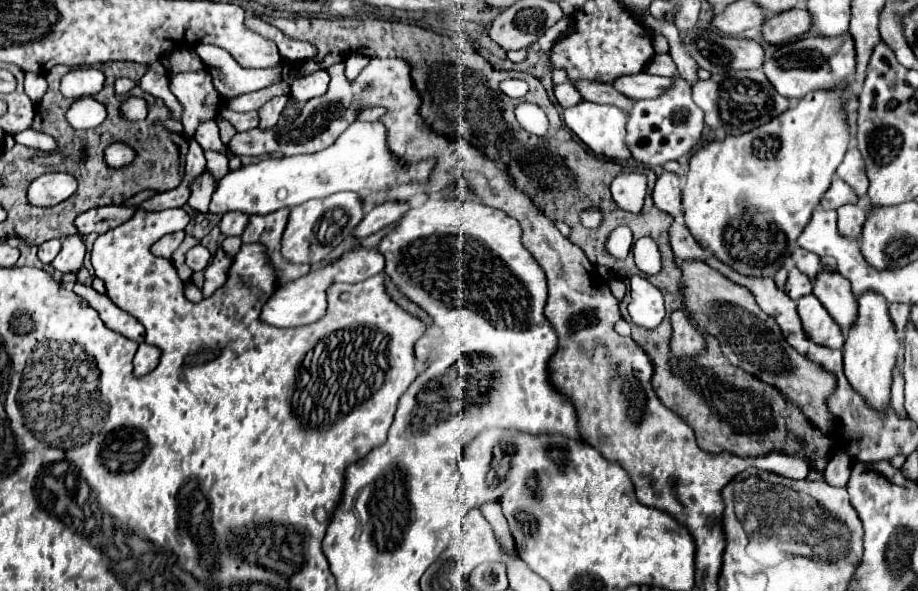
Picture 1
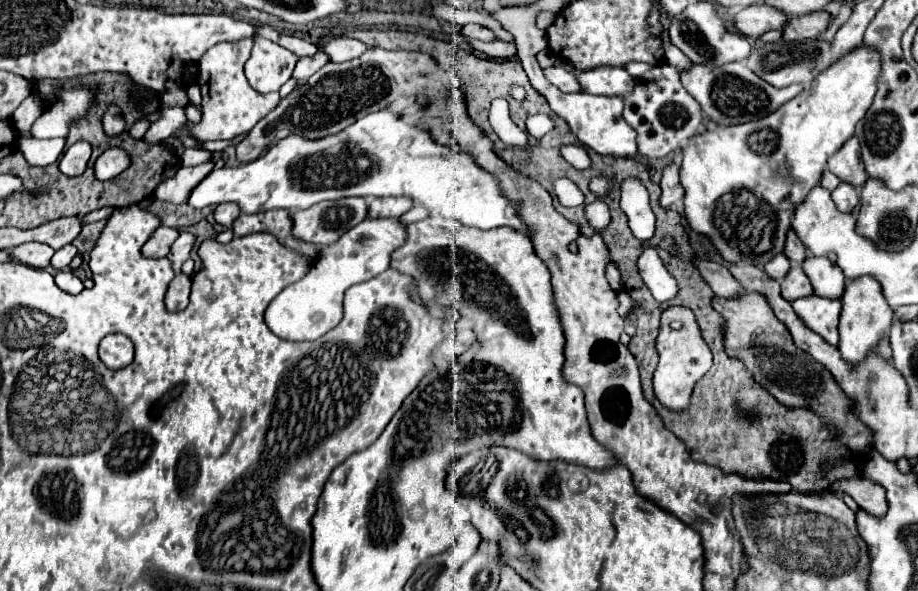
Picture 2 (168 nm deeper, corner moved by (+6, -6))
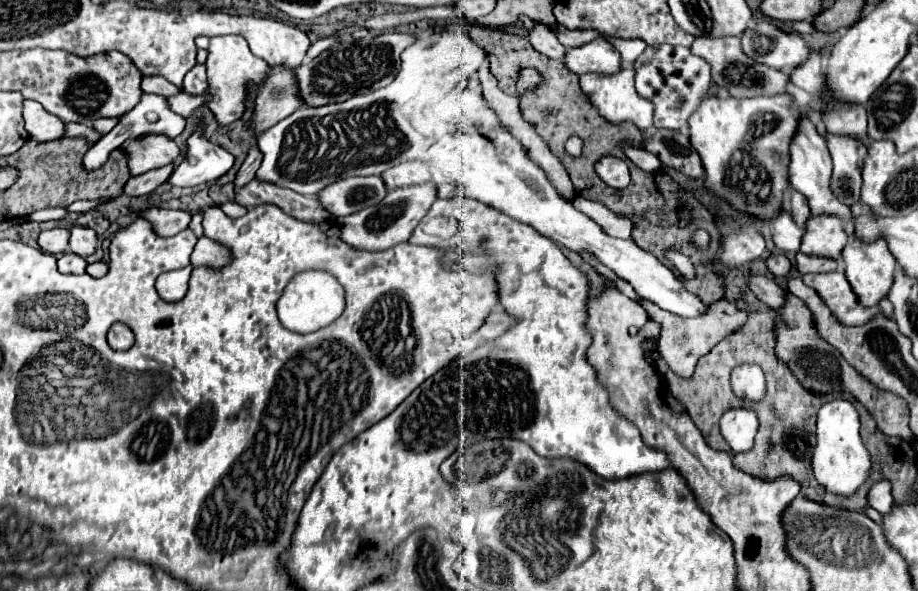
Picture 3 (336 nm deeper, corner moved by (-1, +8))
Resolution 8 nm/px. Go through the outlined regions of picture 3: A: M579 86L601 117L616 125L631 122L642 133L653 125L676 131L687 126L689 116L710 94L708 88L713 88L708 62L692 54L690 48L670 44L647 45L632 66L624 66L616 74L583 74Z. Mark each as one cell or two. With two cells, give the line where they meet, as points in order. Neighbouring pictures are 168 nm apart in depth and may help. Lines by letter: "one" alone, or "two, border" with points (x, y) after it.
A: two, border (632, 66), (635, 72), (634, 87), (636, 91), (652, 103), (653, 124)

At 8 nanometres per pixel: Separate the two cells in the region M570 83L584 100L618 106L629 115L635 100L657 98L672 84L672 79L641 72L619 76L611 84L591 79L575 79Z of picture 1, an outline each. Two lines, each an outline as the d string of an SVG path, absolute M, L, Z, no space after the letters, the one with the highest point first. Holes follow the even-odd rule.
M641 72L619 76L613 81L615 90L632 100L657 98L672 84L672 79Z
M575 79L570 83L579 92L584 100L595 102L597 104L612 104L618 106L629 115L633 107L634 100L627 98L618 90L615 90L613 84L606 84L600 81L591 81L591 79Z

